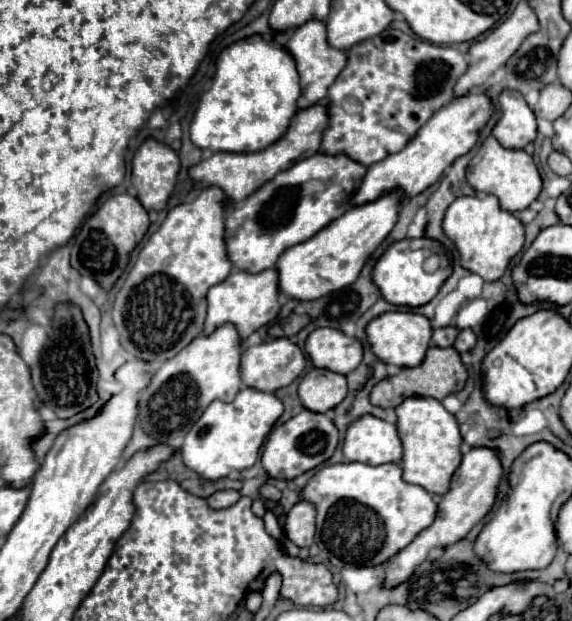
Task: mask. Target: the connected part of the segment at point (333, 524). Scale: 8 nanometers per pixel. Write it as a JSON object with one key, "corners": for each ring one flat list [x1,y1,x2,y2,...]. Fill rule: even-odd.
{"corners":[[338,463,338,465,322,467,322,469,306,483,306,487,302,489,302,499,314,503,314,507,316,507,316,543,318,543,318,545,324,545,324,549,328,551,330,563,334,563,334,565,338,565,338,567,362,567,362,565,364,565,364,567,372,567,372,565,378,565,378,563,388,561,388,559,394,557,398,551,402,551,404,547,408,547,426,527,430,527,432,521,434,521,434,517,436,517,436,511,438,511,438,505,436,505,434,497,432,497,424,487,406,483,406,481,402,479,402,467,400,467,400,465,394,465,394,463,386,463,386,465]]}

